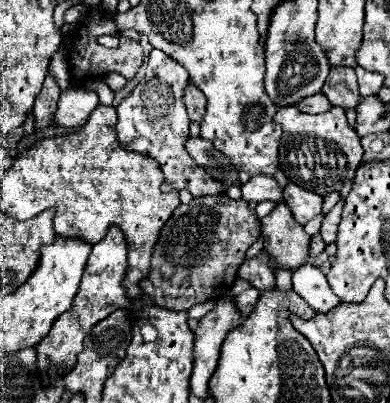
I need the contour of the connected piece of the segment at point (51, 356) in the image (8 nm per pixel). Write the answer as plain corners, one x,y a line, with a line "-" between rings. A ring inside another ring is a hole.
116,226
108,230
104,240
92,246
92,252
82,276
82,284
72,302
72,308
66,310
60,318
56,318
48,336
38,344
36,362
38,362
38,372
42,376
42,386
48,386
48,380
52,376
64,376
68,370
72,370
72,366
76,364
76,354
82,350
82,342
90,334
94,324
98,324
118,308
132,308
132,300
126,298
126,292
122,288
122,280
128,268
126,254
128,254
128,246
124,242
124,234
120,234

